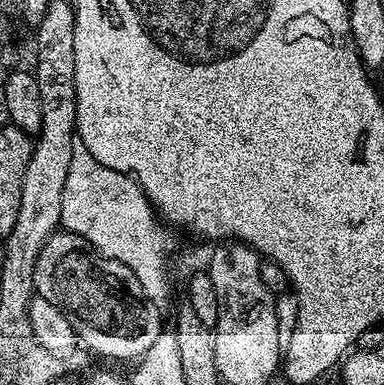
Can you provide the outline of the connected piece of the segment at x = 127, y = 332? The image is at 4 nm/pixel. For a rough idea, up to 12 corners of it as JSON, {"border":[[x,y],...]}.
{"border":[[59,229],[35,289],[82,346],[138,360],[161,309],[133,269]]}

